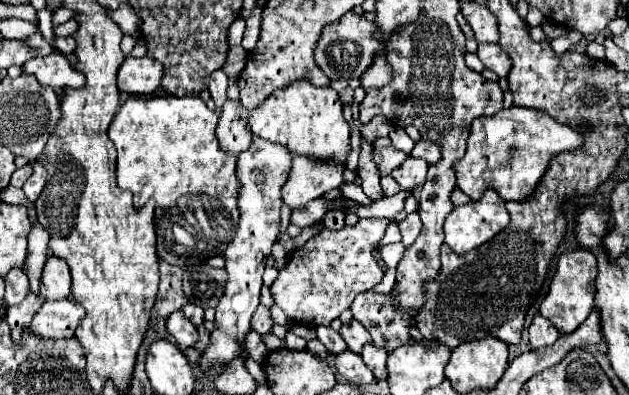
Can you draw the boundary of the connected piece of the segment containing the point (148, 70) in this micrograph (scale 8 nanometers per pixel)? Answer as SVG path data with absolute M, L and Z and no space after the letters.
M125 57L117 73L119 91L129 95L151 95L161 85L163 65L151 57Z

